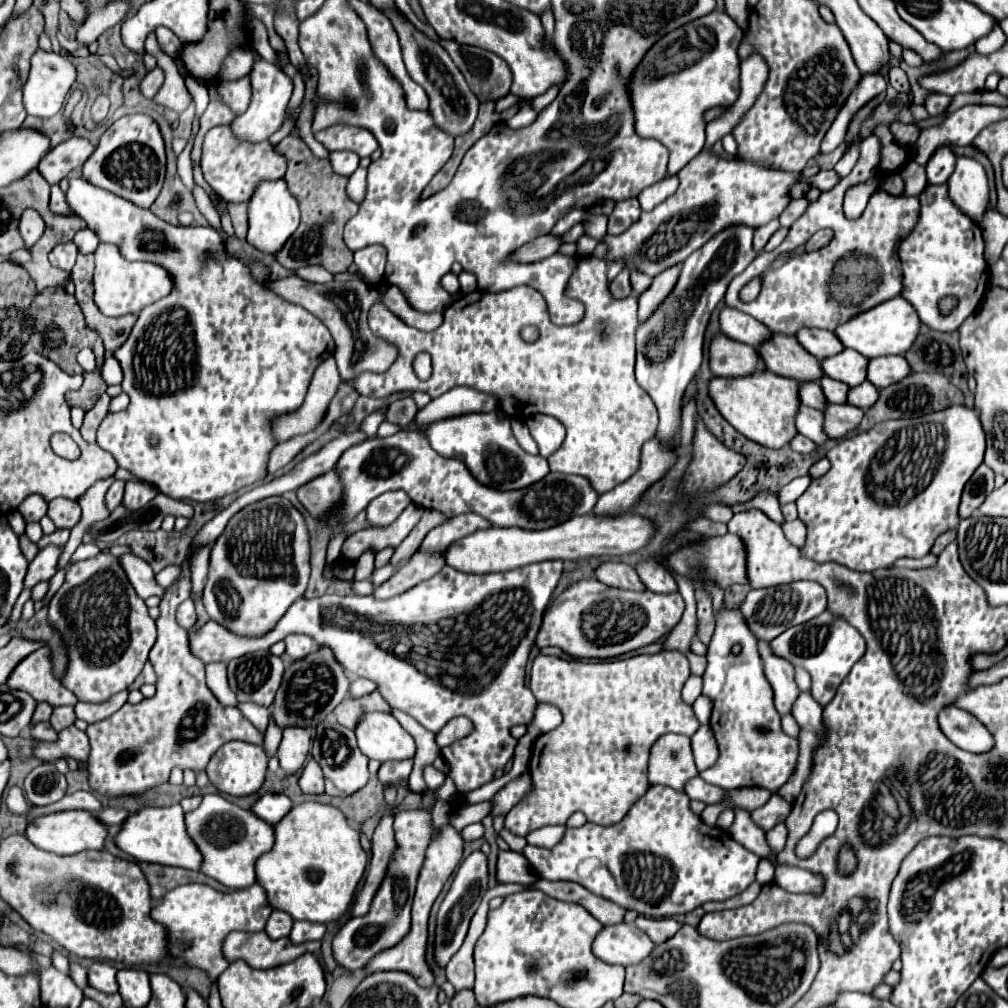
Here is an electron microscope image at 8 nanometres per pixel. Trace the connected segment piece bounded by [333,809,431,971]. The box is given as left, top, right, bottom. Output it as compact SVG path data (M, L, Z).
M411 809L411 811L397 811L395 813L395 839L399 849L395 851L395 857L387 869L385 881L379 887L371 909L363 917L353 917L349 919L341 931L333 939L333 955L339 965L343 965L349 971L355 971L363 965L367 965L377 953L391 949L397 945L409 931L411 927L411 901L415 895L415 883L417 875L425 857L425 849L431 839L431 823L429 823L429 813Z

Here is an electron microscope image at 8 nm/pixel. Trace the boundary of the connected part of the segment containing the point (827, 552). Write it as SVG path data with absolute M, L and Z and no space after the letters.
M953 405L953 407L949 407L945 411L939 411L939 413L923 415L923 417L917 417L917 419L885 421L885 423L879 423L879 425L875 425L873 429L869 429L865 433L859 433L859 435L851 437L851 439L841 441L839 445L835 445L827 453L827 459L831 463L831 469L823 477L813 479L811 485L807 487L807 491L797 499L799 519L807 527L807 539L805 539L805 545L801 547L803 557L807 557L811 561L817 561L817 563L835 561L835 563L841 563L841 565L845 565L849 569L855 569L855 571L875 571L875 569L891 567L901 557L925 557L931 551L935 539L941 533L957 527L957 523L959 523L957 509L959 509L961 491L963 491L965 483L969 481L969 477L973 475L973 471L983 463L983 453L985 453L985 433L981 429L977 411L975 409L969 409L969 407L959 407L959 405Z

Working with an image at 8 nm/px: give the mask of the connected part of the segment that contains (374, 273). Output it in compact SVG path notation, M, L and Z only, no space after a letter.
M369 245L365 249L355 251L357 273L371 285L379 283L385 273L385 249L381 245Z

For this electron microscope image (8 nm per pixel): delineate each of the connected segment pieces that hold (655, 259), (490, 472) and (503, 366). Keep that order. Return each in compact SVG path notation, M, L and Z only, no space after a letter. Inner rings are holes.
M699 153L693 161L689 161L681 171L679 171L679 189L667 197L663 203L659 203L651 213L641 213L639 221L633 223L625 233L611 237L605 235L605 243L609 245L609 259L625 259L625 267L629 271L639 269L647 273L649 277L655 277L657 273L665 271L667 267L685 261L693 251L703 247L715 233L729 225L751 225L751 227L761 227L773 219L779 219L779 215L787 209L787 205L793 201L791 199L791 187L801 181L803 173L787 173L787 171L777 171L777 169L763 169L759 165L751 165L739 159L721 159L713 153Z
M501 411L491 413L469 413L445 421L437 421L427 427L427 437L431 447L441 457L457 457L467 465L467 469L473 473L473 477L491 489L497 491L517 491L525 489L537 481L541 481L549 473L547 459L541 455L529 455L525 453L513 433L511 423L505 415L497 415Z
M585 257L577 263L575 273L569 279L567 295L585 305L585 317L571 327L555 327L549 319L549 309L543 295L531 287L513 287L501 293L473 291L463 295L457 303L445 309L445 321L435 331L419 331L401 321L393 311L389 311L381 301L369 309L369 325L373 333L397 347L397 359L385 373L363 373L355 379L355 389L359 395L373 399L389 397L401 391L423 391L431 399L443 395L457 385L469 385L485 395L493 395L499 401L501 411L507 417L531 417L535 413L545 413L557 417L565 429L567 439L549 457L551 471L583 475L591 481L597 493L605 493L615 485L631 477L639 467L639 453L645 441L655 433L657 409L651 397L635 381L635 331L637 331L637 299L633 295L625 299L615 299L609 291L607 263L597 257ZM533 325L539 329L539 339L527 343L521 337L521 329ZM427 351L433 359L433 375L429 381L419 381L413 371L413 359L417 353Z

